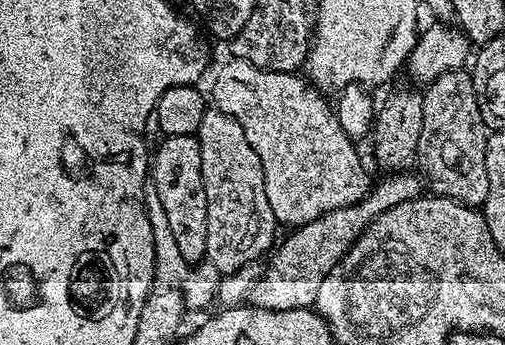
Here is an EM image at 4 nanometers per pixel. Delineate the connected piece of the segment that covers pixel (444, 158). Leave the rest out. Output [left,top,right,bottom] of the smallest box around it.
[417,69,489,207]

